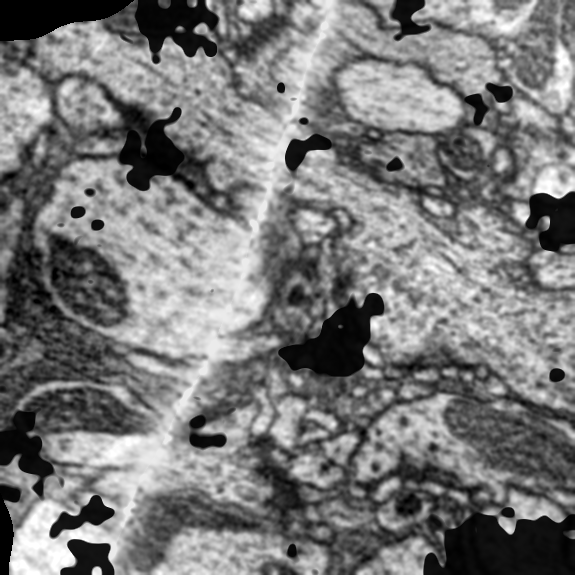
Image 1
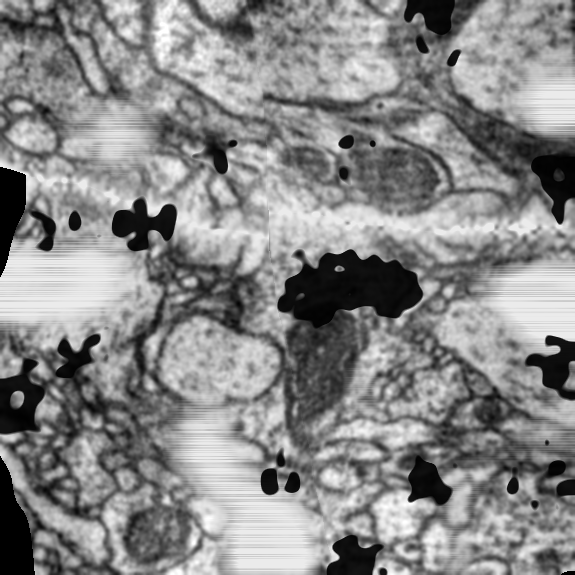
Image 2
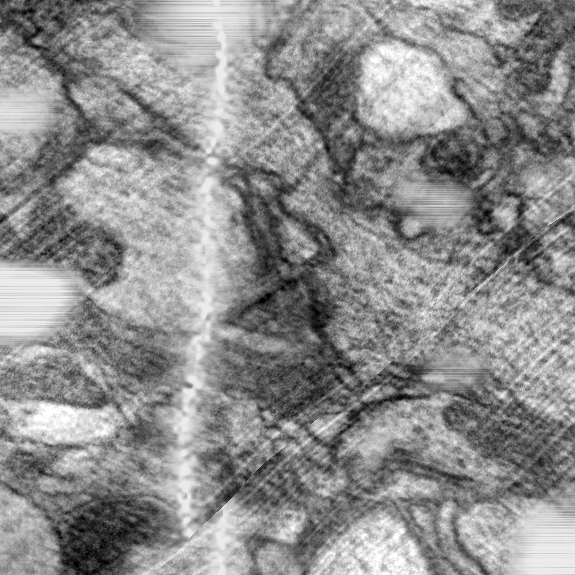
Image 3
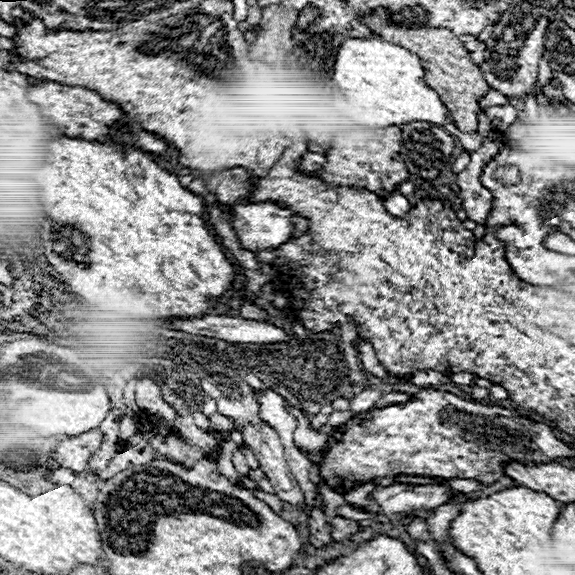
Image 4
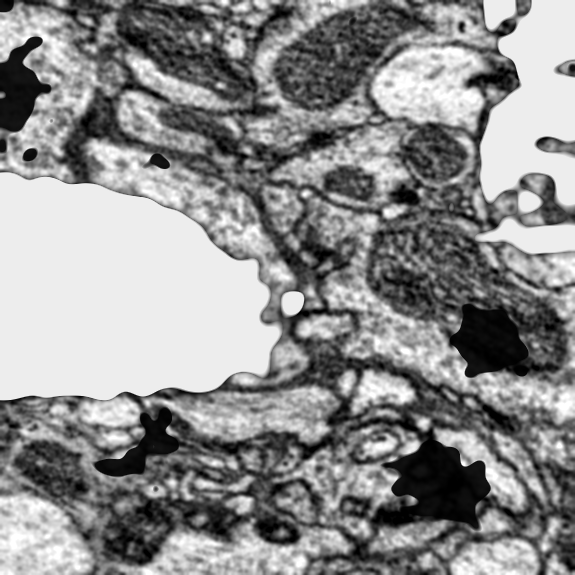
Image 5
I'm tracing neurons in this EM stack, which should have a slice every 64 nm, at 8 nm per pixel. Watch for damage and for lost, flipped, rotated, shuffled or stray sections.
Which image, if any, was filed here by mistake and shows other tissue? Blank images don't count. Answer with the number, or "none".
2

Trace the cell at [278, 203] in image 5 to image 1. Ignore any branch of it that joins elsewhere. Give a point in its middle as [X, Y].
[315, 225]

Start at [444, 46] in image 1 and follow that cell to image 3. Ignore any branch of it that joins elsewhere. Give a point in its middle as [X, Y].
[470, 59]

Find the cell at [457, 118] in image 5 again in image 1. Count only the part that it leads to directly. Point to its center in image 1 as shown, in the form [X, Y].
[391, 98]

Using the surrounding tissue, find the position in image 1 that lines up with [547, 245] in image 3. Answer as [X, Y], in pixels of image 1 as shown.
[533, 266]

